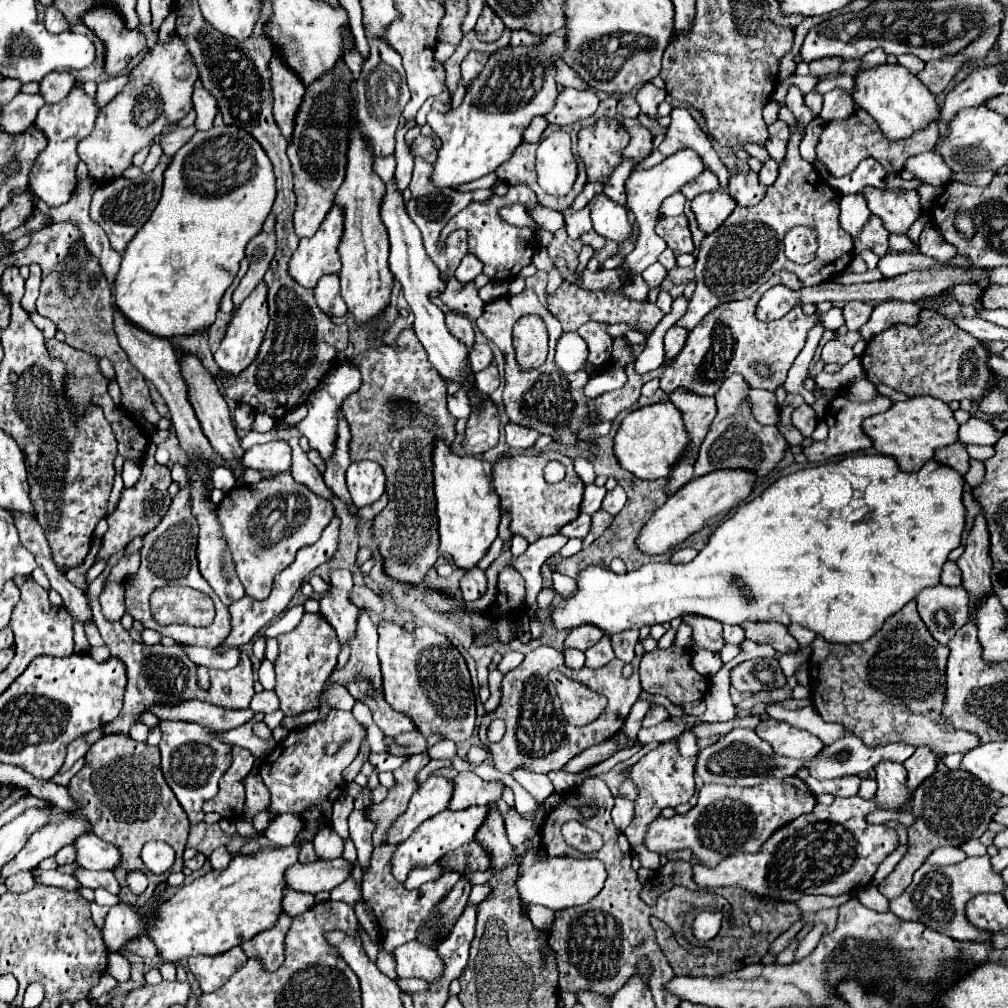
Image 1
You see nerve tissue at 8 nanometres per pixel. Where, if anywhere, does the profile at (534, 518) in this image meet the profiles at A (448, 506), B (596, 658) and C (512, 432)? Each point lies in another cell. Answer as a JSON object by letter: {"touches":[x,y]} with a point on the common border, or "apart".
{"A":{"touches":[494,488]},"B":"apart","C":{"touches":[522,450]}}

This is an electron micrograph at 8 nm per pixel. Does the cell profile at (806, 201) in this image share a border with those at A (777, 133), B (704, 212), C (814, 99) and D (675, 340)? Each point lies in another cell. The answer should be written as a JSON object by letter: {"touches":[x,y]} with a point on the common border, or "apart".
{"A":{"touches":[786,148]},"B":{"touches":[722,222]},"C":{"touches":[808,106]},"D":{"touches":[682,327]}}

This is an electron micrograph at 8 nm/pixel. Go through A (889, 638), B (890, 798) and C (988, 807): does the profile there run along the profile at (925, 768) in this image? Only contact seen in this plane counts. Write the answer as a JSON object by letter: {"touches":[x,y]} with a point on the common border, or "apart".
{"A":{"touches":[931,748]},"B":{"touches":[907,778]},"C":{"touches":[923,780]}}

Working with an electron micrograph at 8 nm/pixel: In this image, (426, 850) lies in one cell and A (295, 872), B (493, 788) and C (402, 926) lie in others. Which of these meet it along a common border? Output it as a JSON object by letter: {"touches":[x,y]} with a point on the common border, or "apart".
{"A":"apart","B":{"touches":[466,808]},"C":{"touches":[390,868]}}

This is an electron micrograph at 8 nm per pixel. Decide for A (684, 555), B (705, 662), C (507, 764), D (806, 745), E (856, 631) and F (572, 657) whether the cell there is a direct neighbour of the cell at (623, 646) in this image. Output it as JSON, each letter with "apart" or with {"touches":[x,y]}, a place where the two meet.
{"A":"apart","B":"apart","C":{"touches":[621,660]},"D":"apart","E":{"touches":[624,630]},"F":"apart"}

